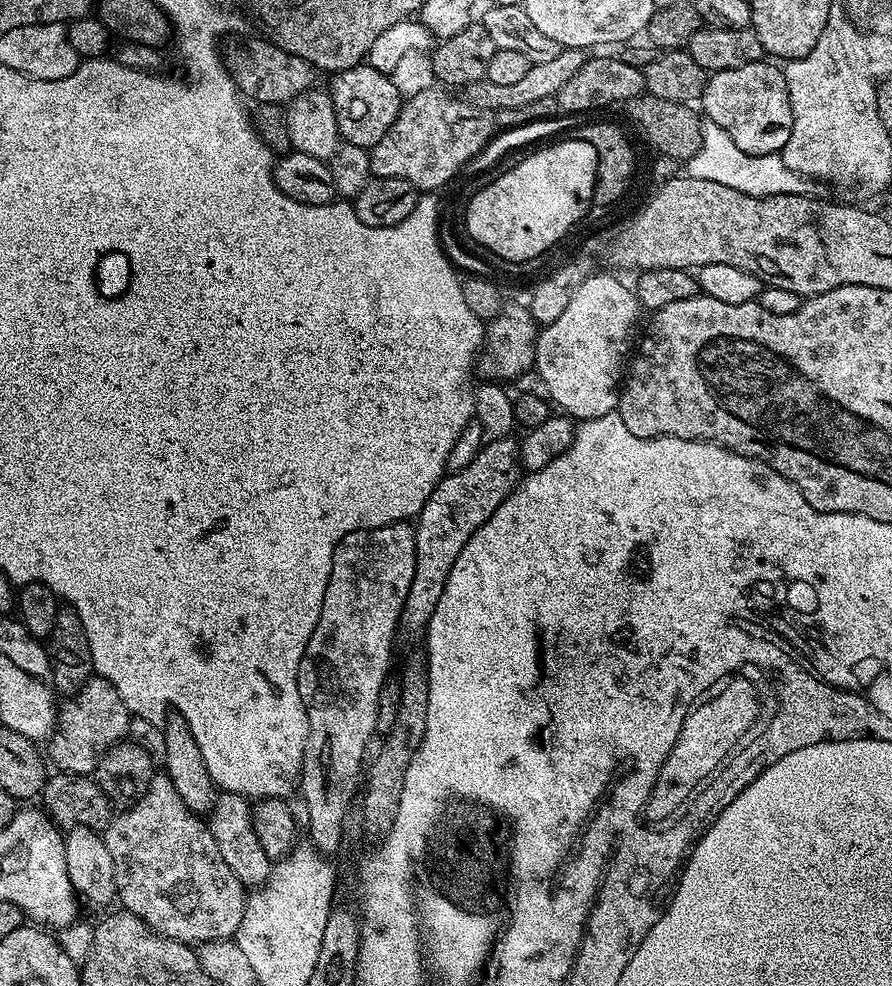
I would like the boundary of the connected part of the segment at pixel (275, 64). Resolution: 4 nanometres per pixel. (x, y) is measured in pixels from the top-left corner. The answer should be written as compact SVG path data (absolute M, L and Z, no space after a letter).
M267 38L252 40L249 44L232 44L226 48L226 63L232 80L240 90L240 95L259 104L279 104L287 106L304 92L313 91L312 84L318 77L317 69L302 58L282 50Z

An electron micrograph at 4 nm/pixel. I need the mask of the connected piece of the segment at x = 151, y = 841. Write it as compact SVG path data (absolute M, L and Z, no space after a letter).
M167 774L153 775L144 797L132 808L113 815L102 835L106 850L110 850L110 862L114 862L116 894L119 903L124 903L121 904L123 911L142 918L159 936L174 938L189 946L235 937L244 917L244 883L226 866L207 823L178 798L178 790L174 790L174 782L170 782Z

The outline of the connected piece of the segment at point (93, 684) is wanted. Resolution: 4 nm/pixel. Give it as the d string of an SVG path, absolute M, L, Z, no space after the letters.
M103 678L88 680L79 692L59 705L56 727L47 741L47 755L57 764L59 771L73 776L95 773L98 762L109 748L121 743L128 736L130 713L126 702L118 698L118 690Z

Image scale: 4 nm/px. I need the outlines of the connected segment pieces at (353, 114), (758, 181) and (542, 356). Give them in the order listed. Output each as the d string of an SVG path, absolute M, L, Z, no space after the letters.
M367 62L337 72L331 80L330 95L338 118L341 141L369 150L382 142L382 134L394 126L394 118L398 118L400 113L402 95L400 96L400 88L396 85L399 83L391 75L374 70Z
M708 122L700 129L702 143L698 154L694 154L686 162L687 175L694 178L702 178L706 182L716 182L738 190L742 194L751 196L777 196L778 194L805 195L809 191L810 184L805 177L796 173L784 165L783 155L775 156L751 156L738 146L718 125Z
M591 274L585 278L585 281L582 282L578 290L574 290L573 298L571 299L570 303L567 304L566 310L564 310L562 314L554 320L554 322L545 324L539 329L536 337L536 362L534 365L534 372L535 375L540 375L540 380L542 383L544 383L545 388L543 391L550 397L551 403L555 405L555 407L556 404L558 407L560 407L557 409L563 410L565 413L567 413L567 415L580 422L593 420L594 418L602 418L606 414L617 411L620 402L622 377L625 375L626 361L630 356L630 348L628 352L628 335L631 334L632 327L634 327L636 324L636 315L641 315L641 312L642 309L640 307L640 303L636 301L636 293L631 287L629 287L629 285L627 288L622 281L615 280L615 278L612 276L598 276L598 274Z

